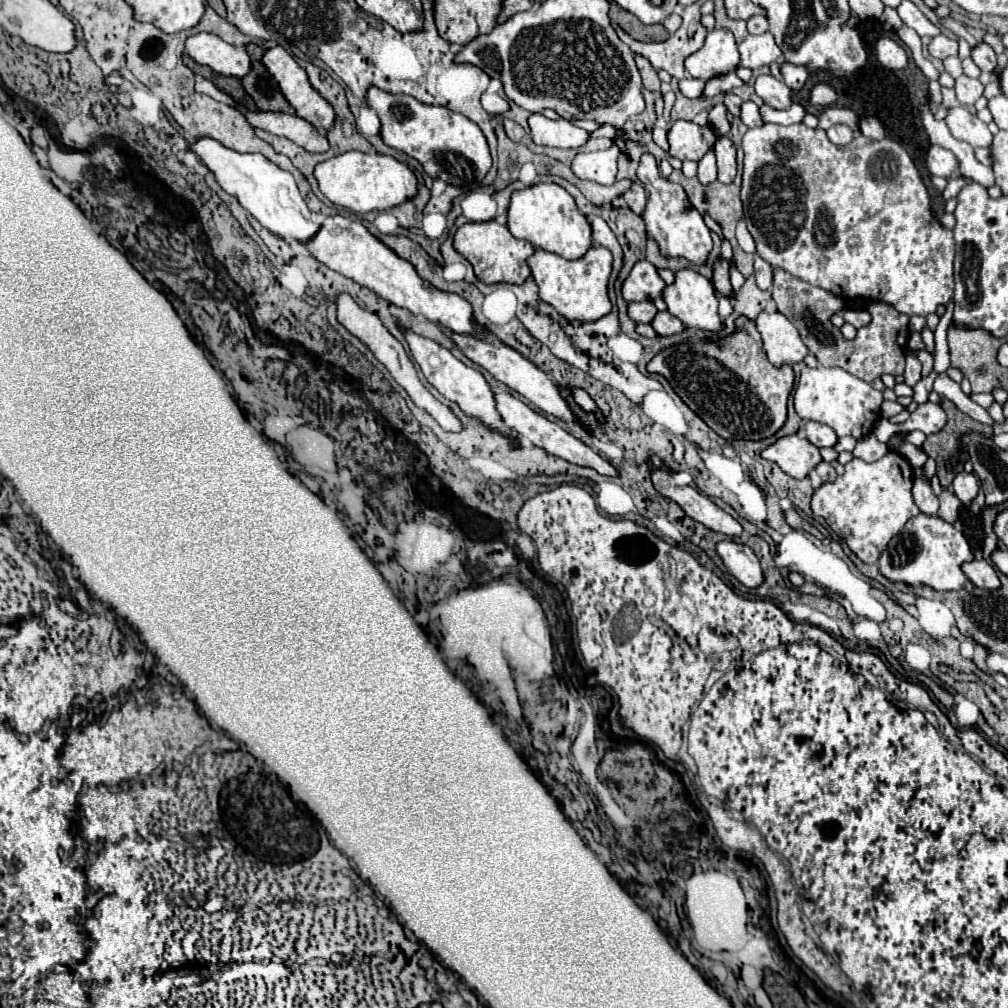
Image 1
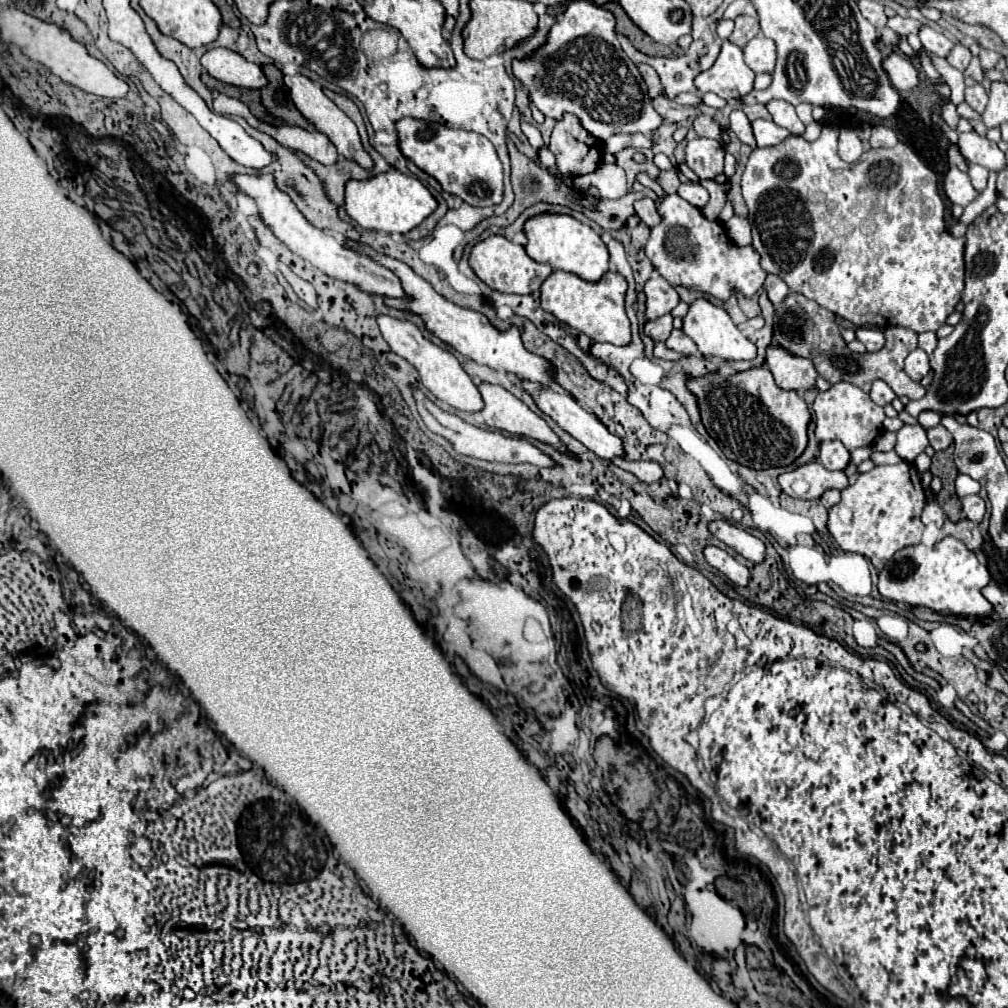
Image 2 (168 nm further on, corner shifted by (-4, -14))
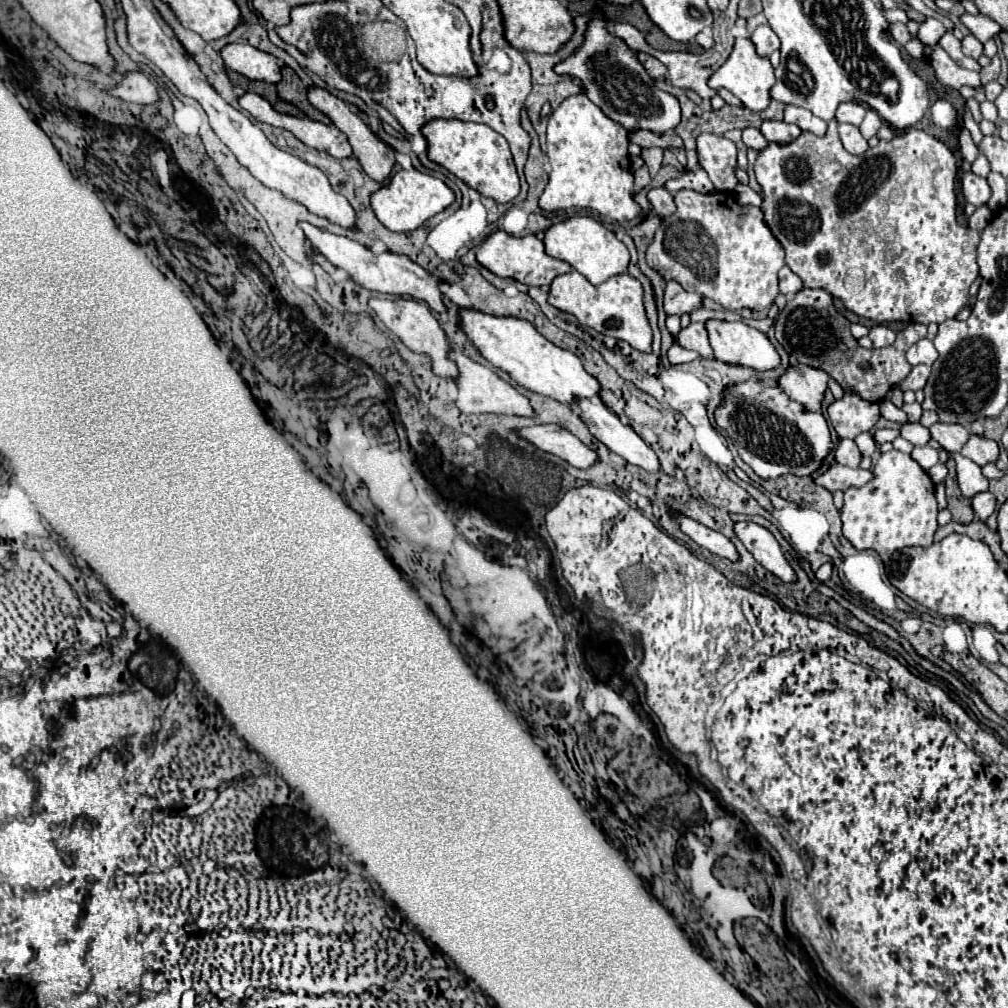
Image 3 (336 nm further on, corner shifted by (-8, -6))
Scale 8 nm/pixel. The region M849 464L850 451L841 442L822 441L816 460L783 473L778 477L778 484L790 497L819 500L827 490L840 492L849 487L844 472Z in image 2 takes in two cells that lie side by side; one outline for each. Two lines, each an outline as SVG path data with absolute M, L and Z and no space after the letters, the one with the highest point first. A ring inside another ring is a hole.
M822 441L817 460L828 471L844 471L850 464L850 451L841 442Z
M817 459L783 473L778 477L778 482L786 495L809 500L819 500L827 490L840 492L850 485L844 471L828 471Z

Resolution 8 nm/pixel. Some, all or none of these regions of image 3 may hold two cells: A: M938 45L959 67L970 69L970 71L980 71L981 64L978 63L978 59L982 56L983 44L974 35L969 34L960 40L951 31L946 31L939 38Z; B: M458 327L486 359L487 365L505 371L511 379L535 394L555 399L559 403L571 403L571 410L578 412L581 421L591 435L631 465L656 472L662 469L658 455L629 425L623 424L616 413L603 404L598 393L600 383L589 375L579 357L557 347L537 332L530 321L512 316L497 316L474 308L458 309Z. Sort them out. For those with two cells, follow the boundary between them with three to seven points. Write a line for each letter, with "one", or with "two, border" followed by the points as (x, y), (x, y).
A: two, border (962, 40), (962, 51), (977, 60)
B: two, border (597, 396), (577, 397), (570, 402)

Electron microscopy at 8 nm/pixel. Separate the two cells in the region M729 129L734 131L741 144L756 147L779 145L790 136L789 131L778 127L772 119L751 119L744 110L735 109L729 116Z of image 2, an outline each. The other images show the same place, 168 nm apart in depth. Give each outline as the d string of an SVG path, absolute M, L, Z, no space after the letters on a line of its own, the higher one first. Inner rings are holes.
M735 109L729 116L730 126L729 129L734 131L741 144L748 145L755 150L756 140L752 131L751 117L744 110Z
M751 119L751 125L756 147L779 145L790 136L789 131L778 127L772 119Z

